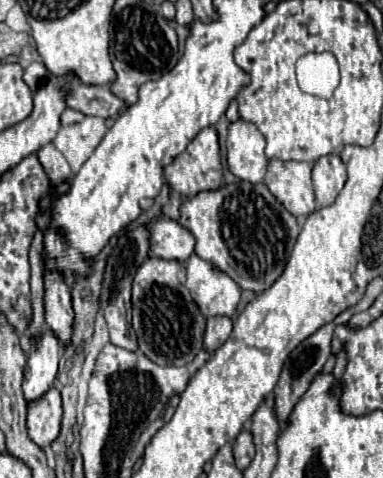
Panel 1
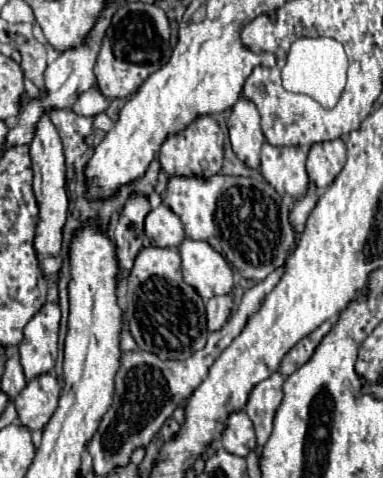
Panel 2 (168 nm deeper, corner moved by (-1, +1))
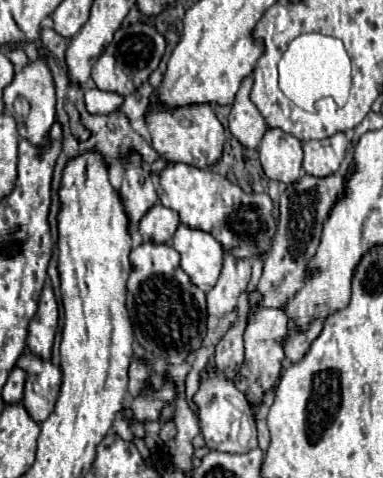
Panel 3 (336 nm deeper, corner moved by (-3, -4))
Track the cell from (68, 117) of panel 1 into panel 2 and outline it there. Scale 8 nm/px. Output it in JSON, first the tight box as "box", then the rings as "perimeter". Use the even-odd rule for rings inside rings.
{"box":[73,89,109,117],"perimeter":[[[89,89],[87,93],[81,93],[79,99],[73,105],[73,111],[81,117],[93,117],[103,113],[109,107],[109,101],[95,89]]]}

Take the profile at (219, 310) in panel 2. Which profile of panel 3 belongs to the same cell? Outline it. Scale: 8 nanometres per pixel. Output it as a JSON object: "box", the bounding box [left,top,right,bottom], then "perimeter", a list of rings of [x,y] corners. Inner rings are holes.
{"box":[207,250,251,316],"perimeter":[[[231,250],[223,254],[223,268],[217,284],[207,292],[207,310],[213,316],[223,316],[237,306],[239,294],[247,288],[251,278],[251,260],[237,258]]]}

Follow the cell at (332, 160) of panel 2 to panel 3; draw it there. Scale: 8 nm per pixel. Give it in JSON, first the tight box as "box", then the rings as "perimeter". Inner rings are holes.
{"box":[303,132,349,178],"perimeter":[[[343,132],[323,140],[309,140],[303,144],[303,170],[319,178],[339,172],[347,156],[347,148],[349,140]]]}

